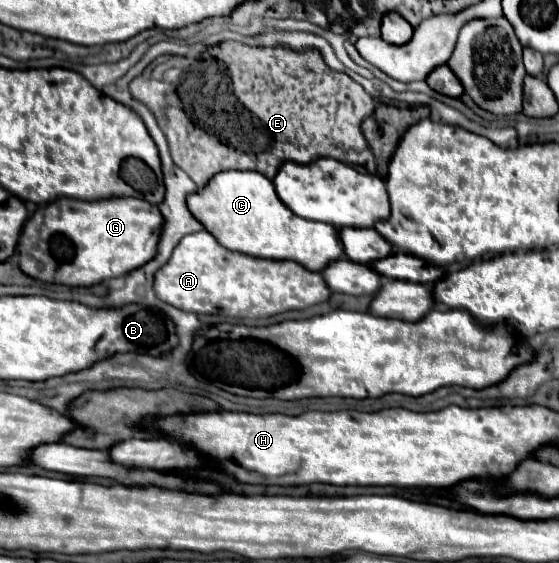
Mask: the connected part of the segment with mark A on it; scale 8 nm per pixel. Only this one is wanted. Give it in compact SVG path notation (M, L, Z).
M198 231L184 237L174 249L170 261L160 267L154 275L154 293L160 301L174 305L190 313L216 313L228 317L270 317L290 309L306 309L310 305L322 303L328 299L328 287L320 281L320 273L308 271L296 261L286 259L256 259L252 255L242 255L230 249L224 249L208 231Z

